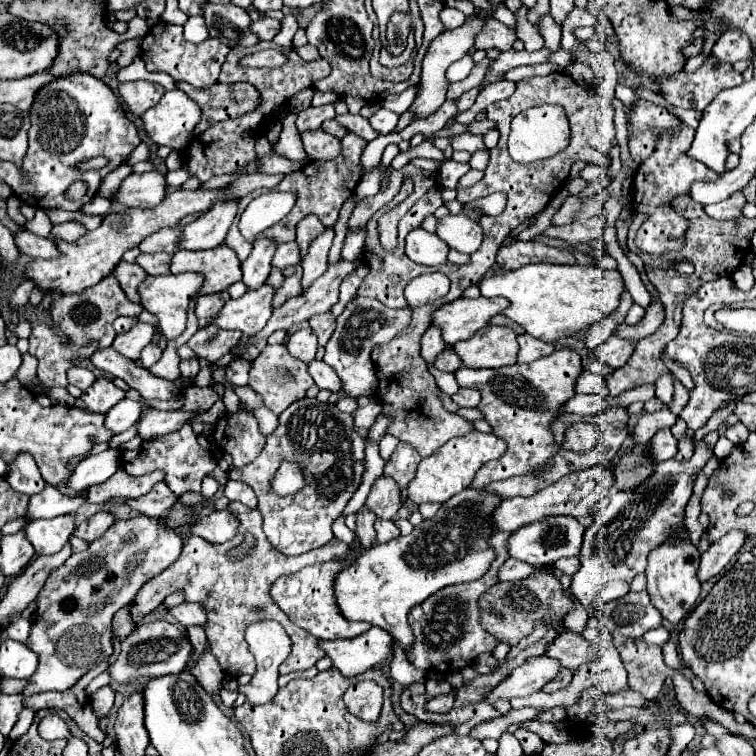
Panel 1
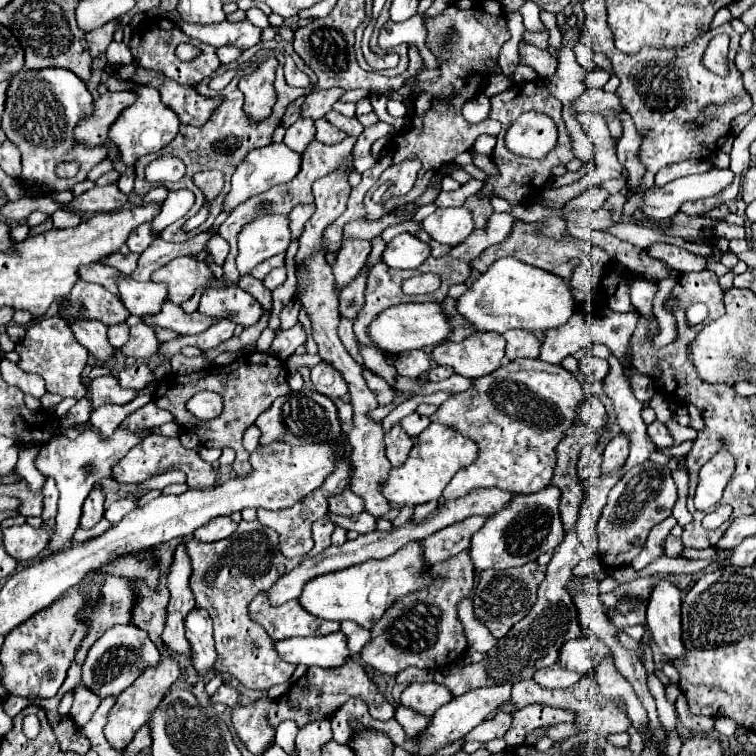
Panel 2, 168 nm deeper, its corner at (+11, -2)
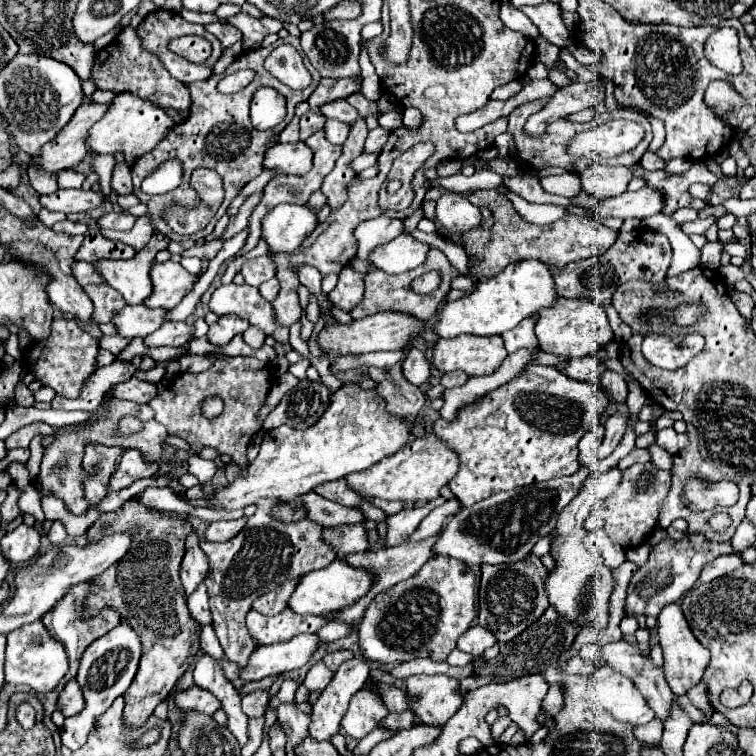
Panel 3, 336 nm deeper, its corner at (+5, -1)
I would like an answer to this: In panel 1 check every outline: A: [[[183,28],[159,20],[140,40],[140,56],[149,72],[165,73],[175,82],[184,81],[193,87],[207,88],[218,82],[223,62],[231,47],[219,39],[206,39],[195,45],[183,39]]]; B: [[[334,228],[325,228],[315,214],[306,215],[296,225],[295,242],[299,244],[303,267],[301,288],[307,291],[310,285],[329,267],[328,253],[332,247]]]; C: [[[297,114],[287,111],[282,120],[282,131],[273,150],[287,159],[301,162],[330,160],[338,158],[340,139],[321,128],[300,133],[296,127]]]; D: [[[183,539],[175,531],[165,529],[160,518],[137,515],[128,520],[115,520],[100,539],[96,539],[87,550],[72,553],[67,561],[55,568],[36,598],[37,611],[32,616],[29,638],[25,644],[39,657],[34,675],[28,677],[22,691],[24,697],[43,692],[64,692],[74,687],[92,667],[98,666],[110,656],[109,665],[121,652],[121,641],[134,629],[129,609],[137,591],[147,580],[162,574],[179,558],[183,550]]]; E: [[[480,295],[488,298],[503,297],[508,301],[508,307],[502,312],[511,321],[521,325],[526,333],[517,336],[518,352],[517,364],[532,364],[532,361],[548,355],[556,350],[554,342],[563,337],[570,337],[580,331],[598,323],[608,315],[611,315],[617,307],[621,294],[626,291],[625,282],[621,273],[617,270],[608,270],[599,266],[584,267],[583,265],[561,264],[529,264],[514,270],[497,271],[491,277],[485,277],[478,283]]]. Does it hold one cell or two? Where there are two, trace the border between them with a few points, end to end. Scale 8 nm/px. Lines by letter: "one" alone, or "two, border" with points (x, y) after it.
A: one
B: two, border (326, 228), (309, 244), (307, 252), (301, 261)
C: two, border (300, 133), (302, 148), (310, 159)
D: two, border (132, 599), (112, 617), (110, 634), (113, 650), (111, 655)
E: two, border (526, 332), (536, 338), (553, 343)

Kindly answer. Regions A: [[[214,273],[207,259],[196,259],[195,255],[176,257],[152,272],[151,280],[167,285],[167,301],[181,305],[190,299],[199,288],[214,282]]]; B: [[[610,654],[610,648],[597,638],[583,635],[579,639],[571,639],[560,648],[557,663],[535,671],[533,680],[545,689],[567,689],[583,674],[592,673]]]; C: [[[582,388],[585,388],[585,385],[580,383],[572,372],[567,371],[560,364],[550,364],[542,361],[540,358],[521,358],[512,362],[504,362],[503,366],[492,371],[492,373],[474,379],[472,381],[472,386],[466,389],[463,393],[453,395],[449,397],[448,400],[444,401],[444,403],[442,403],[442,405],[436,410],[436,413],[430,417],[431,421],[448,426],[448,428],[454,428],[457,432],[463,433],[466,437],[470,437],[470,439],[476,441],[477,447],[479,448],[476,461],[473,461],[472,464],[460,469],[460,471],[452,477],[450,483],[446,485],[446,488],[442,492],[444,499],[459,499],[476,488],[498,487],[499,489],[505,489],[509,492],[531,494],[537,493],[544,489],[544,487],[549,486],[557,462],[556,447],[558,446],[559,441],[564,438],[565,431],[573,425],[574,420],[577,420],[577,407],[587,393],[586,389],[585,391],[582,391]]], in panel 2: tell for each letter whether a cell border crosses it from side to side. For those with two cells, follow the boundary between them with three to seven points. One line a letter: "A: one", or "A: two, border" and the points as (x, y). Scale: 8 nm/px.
A: one
B: two, border (556, 663), (568, 671), (580, 672), (582, 674)
C: one

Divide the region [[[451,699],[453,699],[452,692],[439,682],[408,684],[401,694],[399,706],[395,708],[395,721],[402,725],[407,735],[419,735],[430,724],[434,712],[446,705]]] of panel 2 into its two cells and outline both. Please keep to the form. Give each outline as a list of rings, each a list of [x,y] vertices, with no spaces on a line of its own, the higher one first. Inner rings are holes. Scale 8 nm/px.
[[[439,682],[408,684],[401,694],[400,704],[423,715],[433,715],[453,699],[448,687]]]
[[[401,704],[395,708],[394,714],[395,721],[402,725],[407,735],[419,735],[428,727],[432,717],[433,715],[423,715],[415,711],[415,709],[409,709]]]

